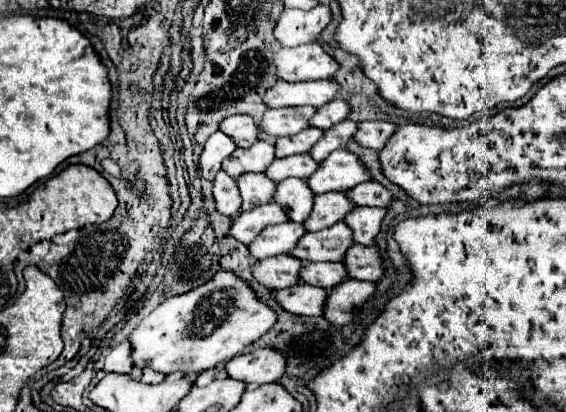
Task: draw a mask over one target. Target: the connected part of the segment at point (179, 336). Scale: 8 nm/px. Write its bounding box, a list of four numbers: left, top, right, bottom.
[130,268,278,374]

